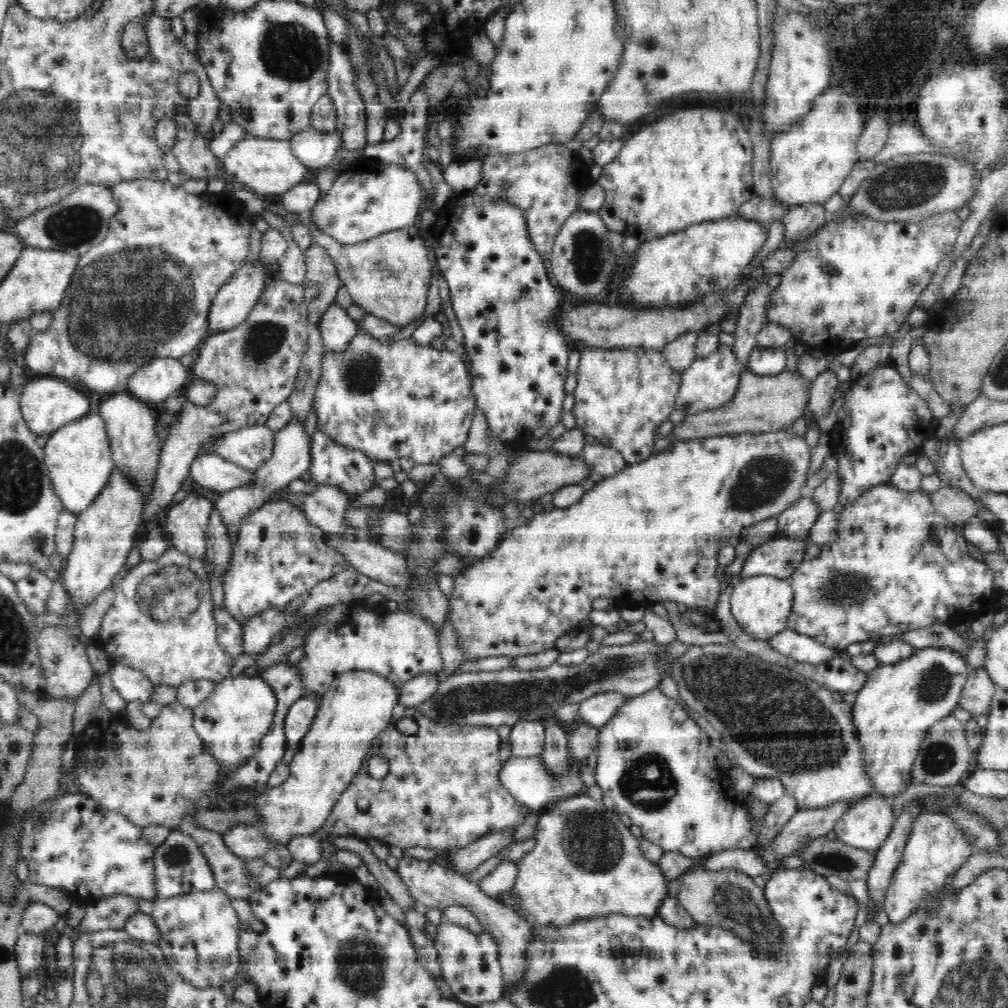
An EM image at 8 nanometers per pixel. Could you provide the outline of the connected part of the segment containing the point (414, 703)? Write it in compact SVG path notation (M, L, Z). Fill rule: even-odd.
M437 674L414 676L410 682L402 684L398 698L399 703L405 708L419 710L426 699L431 699L432 694L436 694L440 680L441 677Z

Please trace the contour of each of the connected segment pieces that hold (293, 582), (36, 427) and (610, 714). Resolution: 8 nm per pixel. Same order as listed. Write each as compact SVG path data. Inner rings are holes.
M288 499L262 503L237 530L231 559L223 576L224 606L238 622L247 621L270 607L281 609L319 582L346 570L350 563L326 543L324 531L306 519L306 513Z
M31 376L19 397L26 424L30 427L30 431L39 436L49 436L69 422L77 421L86 413L92 412L90 398L85 396L76 384L70 384L58 377Z
M604 692L604 694L594 694L590 698L580 702L579 718L585 724L602 727L614 718L618 710L626 705L630 697L620 692Z

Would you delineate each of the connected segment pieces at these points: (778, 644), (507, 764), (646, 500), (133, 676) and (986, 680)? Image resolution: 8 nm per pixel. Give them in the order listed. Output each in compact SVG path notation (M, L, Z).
M786 627L782 632L775 634L770 640L766 640L770 646L784 656L790 656L797 662L806 662L809 664L820 665L826 663L832 658L837 658L841 654L837 650L833 650L817 642L814 638L800 634Z
M542 755L526 758L510 757L503 762L499 772L500 783L520 803L526 805L530 811L540 813L543 809L564 797L579 795L585 791L585 784L578 769L578 763L567 766L566 776L553 776L542 762Z
M790 427L761 433L740 433L701 440L676 441L668 450L650 455L642 462L627 465L614 476L604 478L592 489L587 490L576 504L565 509L553 508L545 513L534 514L528 521L506 530L498 546L490 552L487 558L474 562L469 568L462 569L460 573L454 575L455 587L453 596L449 600L450 619L452 619L454 629L458 631L459 646L467 659L465 662L490 658L490 656L520 658L528 654L542 654L544 650L550 650L550 648L556 649L554 644L562 634L579 627L582 622L587 622L592 601L600 596L614 599L616 609L633 609L636 606L646 608L654 602L662 603L669 600L682 602L689 610L698 609L709 615L716 606L717 596L721 591L720 582L715 578L719 565L719 548L722 545L734 547L738 544L743 528L748 528L765 518L779 515L805 494L810 462L812 462L810 446L804 437L796 435Z
M120 663L111 664L107 674L127 703L146 704L154 694L155 685L140 670Z
M984 668L974 670L968 676L960 696L959 707L971 716L986 715L991 710L993 696L997 687Z

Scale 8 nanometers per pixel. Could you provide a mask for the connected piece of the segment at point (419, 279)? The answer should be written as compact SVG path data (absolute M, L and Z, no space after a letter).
M237 187L231 196L241 202L245 213L252 218L259 215L270 223L275 223L279 228L283 226L291 229L294 222L305 224L311 230L314 244L326 248L328 255L332 257L340 280L348 288L353 303L364 309L366 313L375 314L390 324L404 327L424 315L427 302L426 292L430 288L433 266L429 257L429 246L425 245L418 230L418 224L402 230L390 230L386 234L380 234L360 244L344 245L332 236L316 229L314 218L310 218L307 213L300 215L288 213L286 216L274 217L266 208L266 203L258 199L256 193L243 187Z

